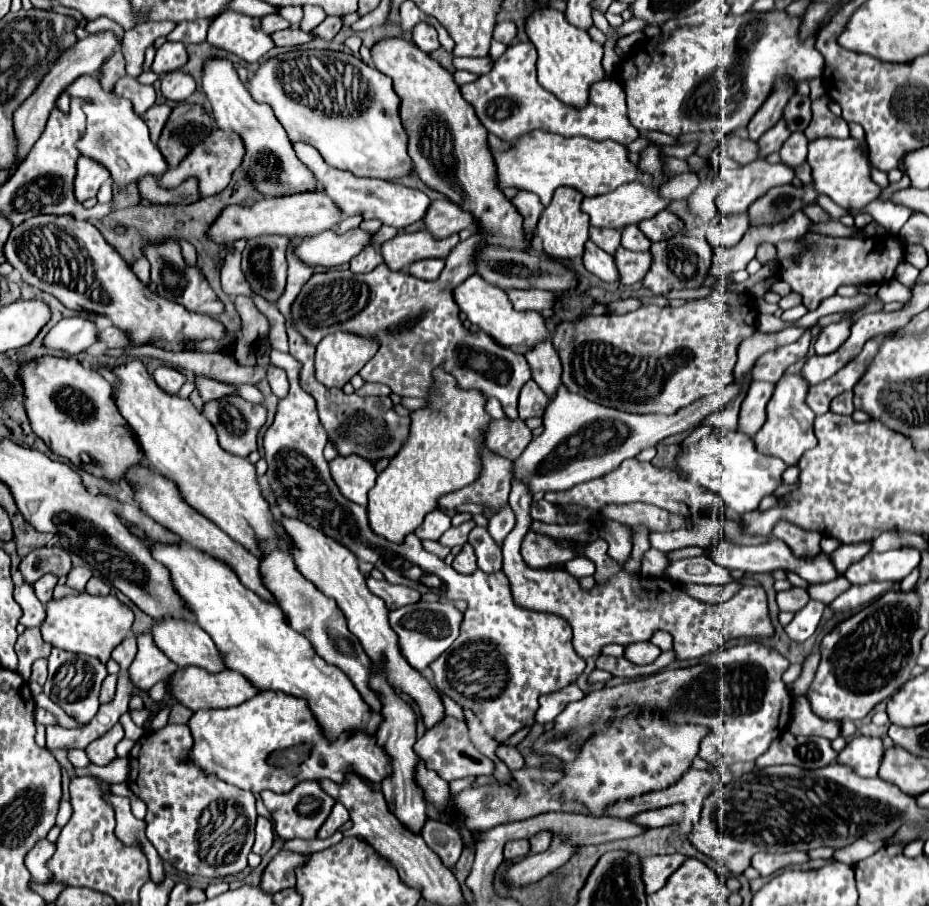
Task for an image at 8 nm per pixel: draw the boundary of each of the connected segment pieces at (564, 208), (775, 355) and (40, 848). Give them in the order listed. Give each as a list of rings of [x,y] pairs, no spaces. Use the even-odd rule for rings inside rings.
[[[559,187],[553,195],[553,201],[549,207],[545,207],[539,225],[537,225],[537,233],[543,241],[543,251],[549,257],[555,259],[577,259],[583,255],[583,245],[589,239],[587,231],[589,231],[589,215],[581,211],[581,201],[583,195],[579,191],[573,191],[571,187]]]
[[[805,333],[799,341],[795,341],[793,345],[783,345],[777,351],[767,351],[763,353],[753,369],[751,369],[751,381],[769,381],[769,383],[777,383],[783,373],[797,361],[801,361],[807,355],[809,349],[809,341],[811,341],[811,333]]]
[[[43,839],[41,843],[37,843],[25,857],[25,867],[31,873],[31,881],[39,883],[39,885],[47,885],[51,883],[51,871],[47,869],[47,861],[51,859],[51,855],[55,853],[55,845],[49,843],[47,839]]]

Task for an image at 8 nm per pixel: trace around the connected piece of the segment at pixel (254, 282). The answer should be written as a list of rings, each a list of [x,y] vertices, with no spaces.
[[[261,235],[247,241],[243,251],[243,275],[251,291],[269,303],[277,303],[287,283],[287,237]]]

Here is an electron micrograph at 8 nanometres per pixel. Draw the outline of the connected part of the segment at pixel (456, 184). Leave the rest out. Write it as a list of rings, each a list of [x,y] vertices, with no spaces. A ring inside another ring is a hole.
[[[401,37],[381,39],[373,45],[371,57],[377,71],[393,79],[393,89],[401,97],[399,115],[409,137],[409,157],[421,181],[443,193],[461,209],[471,211],[479,229],[489,233],[489,245],[525,249],[527,243],[521,217],[497,187],[495,163],[487,145],[487,129],[477,119],[475,109],[463,99],[453,73],[433,61],[429,53],[419,51],[415,43]]]

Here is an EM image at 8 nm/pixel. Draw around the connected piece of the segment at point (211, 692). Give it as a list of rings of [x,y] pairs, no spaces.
[[[197,667],[177,669],[177,673],[169,679],[169,683],[171,683],[171,691],[173,691],[175,699],[179,699],[185,707],[189,707],[193,711],[235,707],[259,693],[259,689],[253,687],[253,683],[249,683],[249,679],[245,679],[241,673],[229,671],[229,669],[225,669],[221,673],[207,673],[205,669],[197,669]]]

